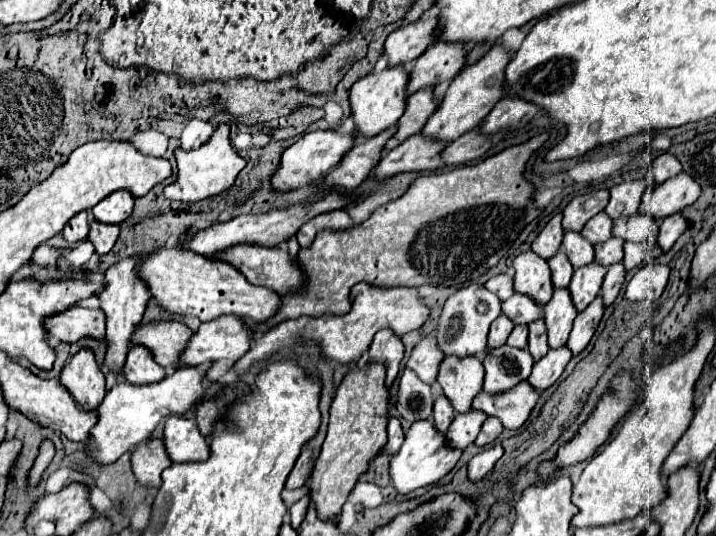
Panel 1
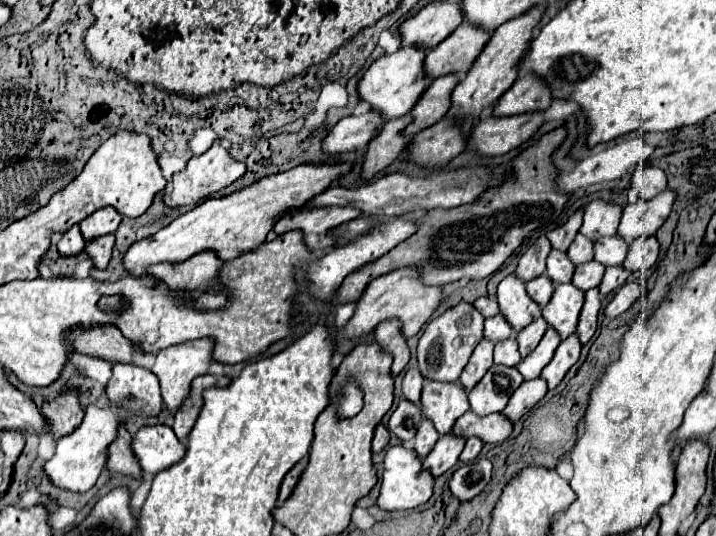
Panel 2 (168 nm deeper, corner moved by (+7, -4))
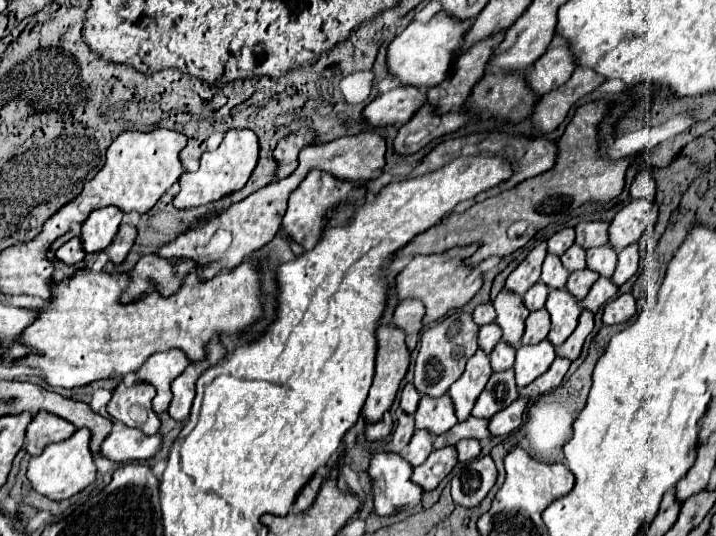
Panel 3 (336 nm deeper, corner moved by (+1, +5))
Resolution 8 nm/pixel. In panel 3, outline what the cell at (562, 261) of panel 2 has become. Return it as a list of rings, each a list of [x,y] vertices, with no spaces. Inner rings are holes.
[[[547,254],[545,262],[543,262],[543,272],[541,272],[541,282],[555,290],[555,288],[563,288],[565,282],[567,282],[569,274],[567,270],[563,270],[563,264],[561,264],[561,258],[555,256],[555,254]]]

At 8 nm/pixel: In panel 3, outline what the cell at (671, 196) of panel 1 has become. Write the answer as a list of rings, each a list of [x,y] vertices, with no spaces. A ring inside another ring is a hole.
[[[631,200],[609,224],[609,246],[621,252],[629,244],[637,242],[647,226],[657,222],[657,204],[647,200]]]

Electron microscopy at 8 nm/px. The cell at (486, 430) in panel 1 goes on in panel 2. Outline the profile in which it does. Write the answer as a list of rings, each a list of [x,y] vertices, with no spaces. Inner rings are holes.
[[[469,437],[467,439],[467,443],[465,443],[465,449],[463,449],[463,453],[461,453],[461,461],[463,463],[469,463],[469,461],[473,461],[479,453],[481,453],[481,447],[483,447],[483,443],[481,443],[481,439],[473,439],[473,437]]]

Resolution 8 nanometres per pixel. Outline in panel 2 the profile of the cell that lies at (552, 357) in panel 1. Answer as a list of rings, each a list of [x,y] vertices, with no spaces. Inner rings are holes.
[[[531,379],[523,381],[517,391],[511,395],[509,405],[503,409],[503,413],[515,423],[519,417],[523,417],[527,411],[531,411],[543,397],[547,395],[547,383],[545,379]]]

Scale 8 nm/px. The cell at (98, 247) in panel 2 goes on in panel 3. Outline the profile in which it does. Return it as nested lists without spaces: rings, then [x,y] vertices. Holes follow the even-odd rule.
[[[121,224],[119,226],[119,232],[117,232],[115,240],[105,250],[109,254],[109,258],[111,258],[113,264],[121,264],[127,258],[129,250],[131,250],[131,246],[135,242],[135,234],[137,234],[137,228],[135,226],[131,226],[131,224]]]

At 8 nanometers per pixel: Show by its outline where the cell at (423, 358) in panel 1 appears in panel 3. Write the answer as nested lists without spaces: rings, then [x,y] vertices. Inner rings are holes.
[[[405,384],[403,392],[401,392],[401,400],[399,400],[399,408],[405,412],[405,414],[415,414],[417,410],[417,404],[419,404],[419,392],[415,390],[413,384]]]

